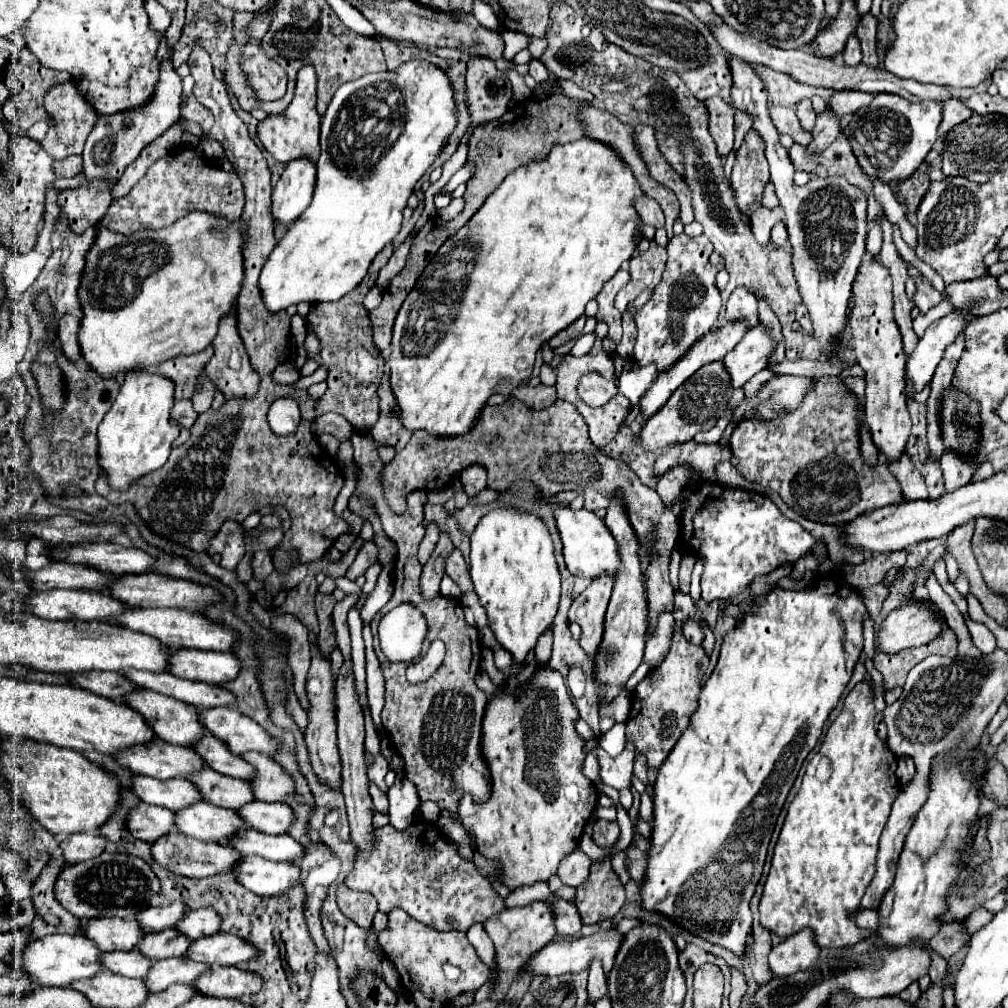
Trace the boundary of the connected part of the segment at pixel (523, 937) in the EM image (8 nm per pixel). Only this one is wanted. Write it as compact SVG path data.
M535 901L535 903L525 905L525 907L507 909L505 913L499 913L499 915L487 919L483 925L485 925L485 931L489 933L489 937L495 943L497 965L499 965L499 977L497 977L497 983L493 985L491 999L493 1001L503 1001L507 997L509 985L517 977L521 965L525 965L525 961L533 953L537 953L537 949L543 949L549 941L553 941L553 937L557 933L555 931L555 911L553 911L551 903Z

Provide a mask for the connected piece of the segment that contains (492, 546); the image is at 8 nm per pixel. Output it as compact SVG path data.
M515 505L489 511L485 517L481 517L479 525L471 533L469 563L475 593L479 595L481 605L487 609L489 627L493 629L497 641L511 651L513 659L523 661L525 655L535 647L537 637L553 623L561 595L561 579L555 561L555 549L545 521L537 513L517 509Z

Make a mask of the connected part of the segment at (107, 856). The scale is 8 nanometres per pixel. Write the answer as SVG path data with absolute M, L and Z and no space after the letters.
M105 851L97 859L67 865L57 877L55 895L59 903L79 919L95 917L121 917L131 919L141 909L147 909L147 899L161 893L161 881L151 865L121 851Z

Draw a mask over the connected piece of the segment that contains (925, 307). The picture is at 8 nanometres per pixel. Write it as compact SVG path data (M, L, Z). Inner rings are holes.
M921 279L921 281L917 281L917 295L913 301L921 313L927 313L931 307L935 307L943 301L943 295L937 293L925 279Z

